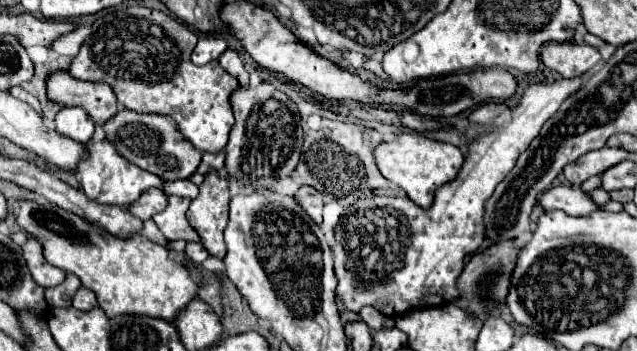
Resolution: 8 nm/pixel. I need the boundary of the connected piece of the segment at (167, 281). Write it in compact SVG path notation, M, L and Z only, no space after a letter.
M33 200L21 202L17 222L43 244L43 254L49 264L67 274L75 274L85 288L95 292L99 306L111 318L119 314L143 314L173 322L197 298L199 284L191 278L185 264L175 262L165 246L151 242L143 234L119 238L73 212Z

